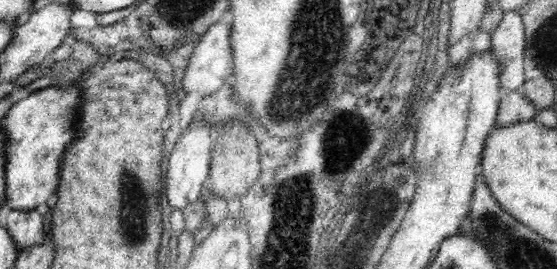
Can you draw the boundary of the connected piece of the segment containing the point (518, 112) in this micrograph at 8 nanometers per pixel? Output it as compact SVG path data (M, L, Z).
M521 89L502 93L495 126L533 119L537 108L524 96Z

